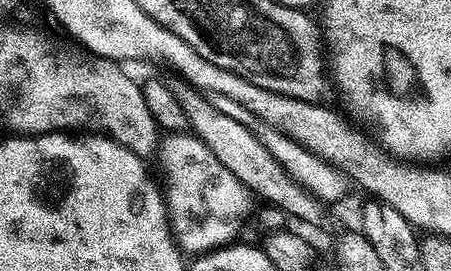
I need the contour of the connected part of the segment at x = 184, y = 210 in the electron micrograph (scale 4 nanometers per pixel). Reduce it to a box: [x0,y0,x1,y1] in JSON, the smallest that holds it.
[157,131,252,255]

